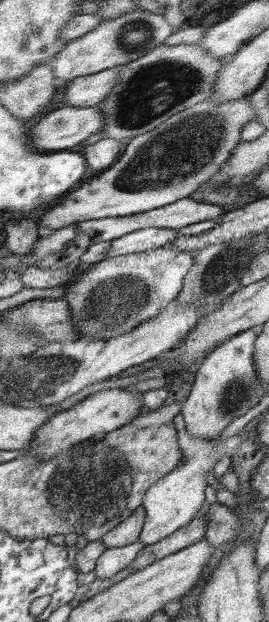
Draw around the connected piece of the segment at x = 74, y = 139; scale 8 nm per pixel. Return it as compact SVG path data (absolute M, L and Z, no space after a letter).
M63 106L47 112L31 127L30 142L35 149L65 151L80 145L93 133L104 128L104 115L98 106Z

